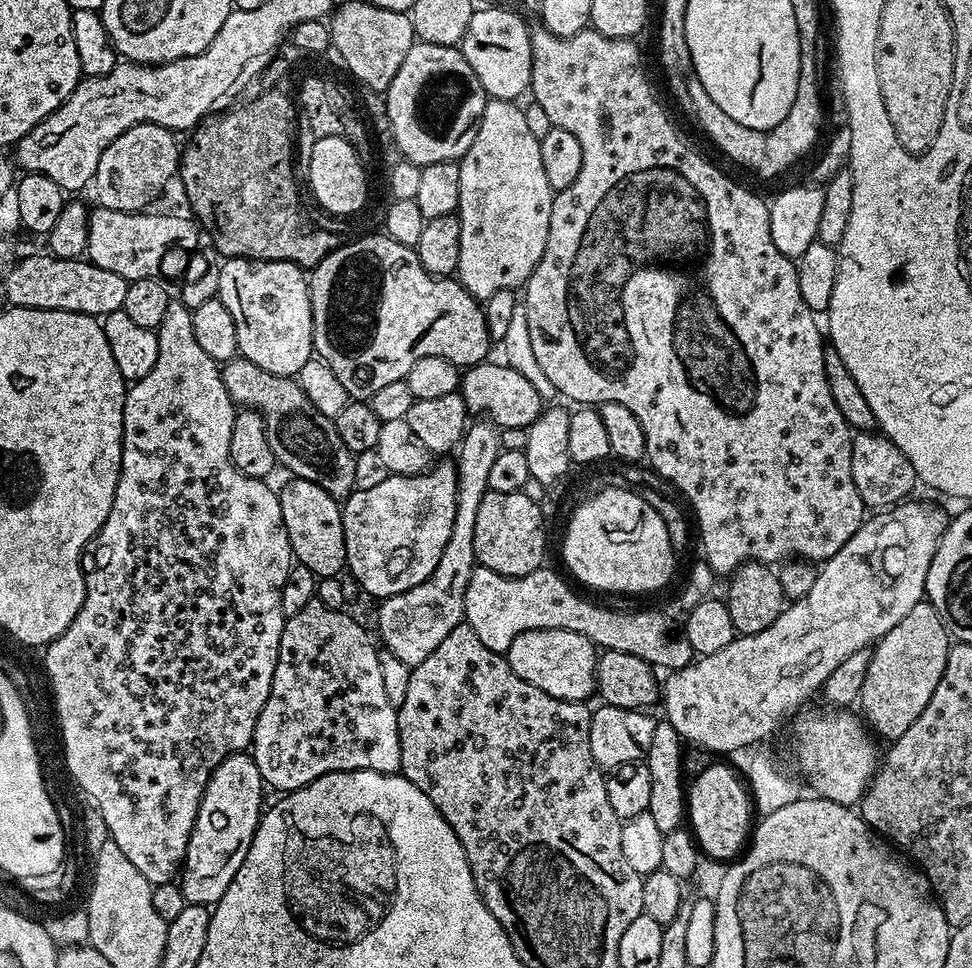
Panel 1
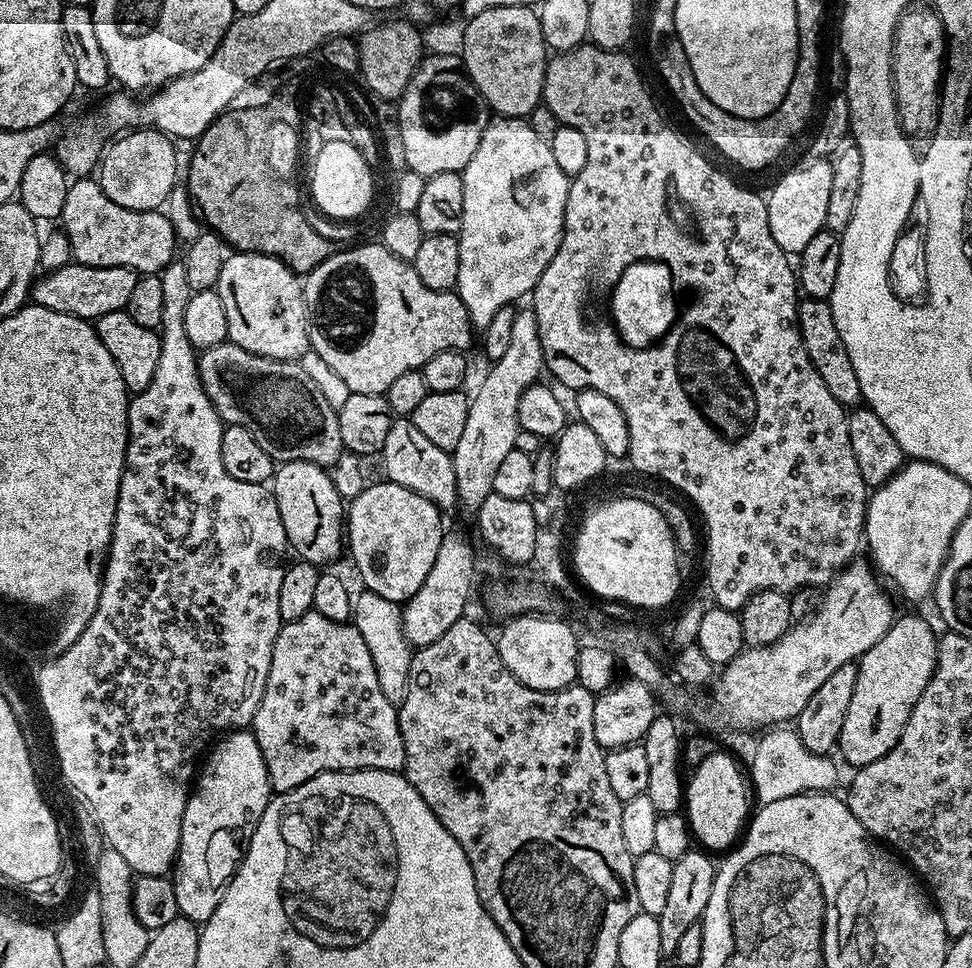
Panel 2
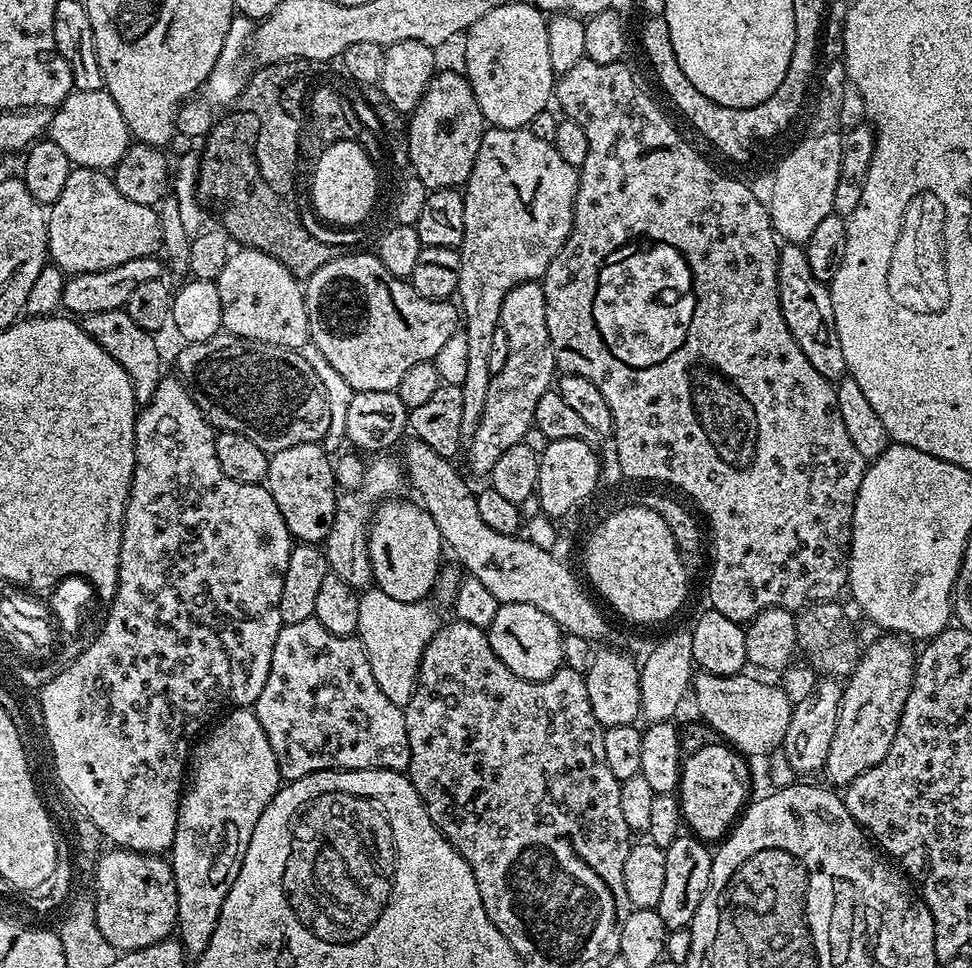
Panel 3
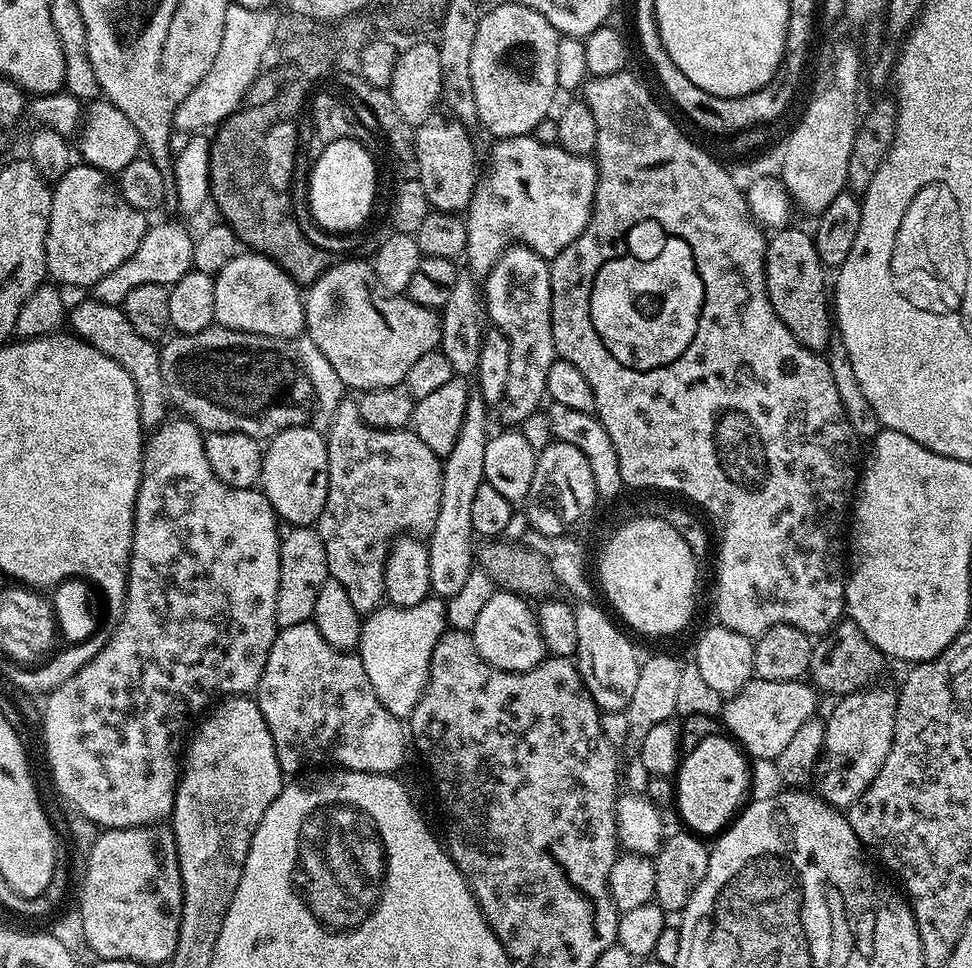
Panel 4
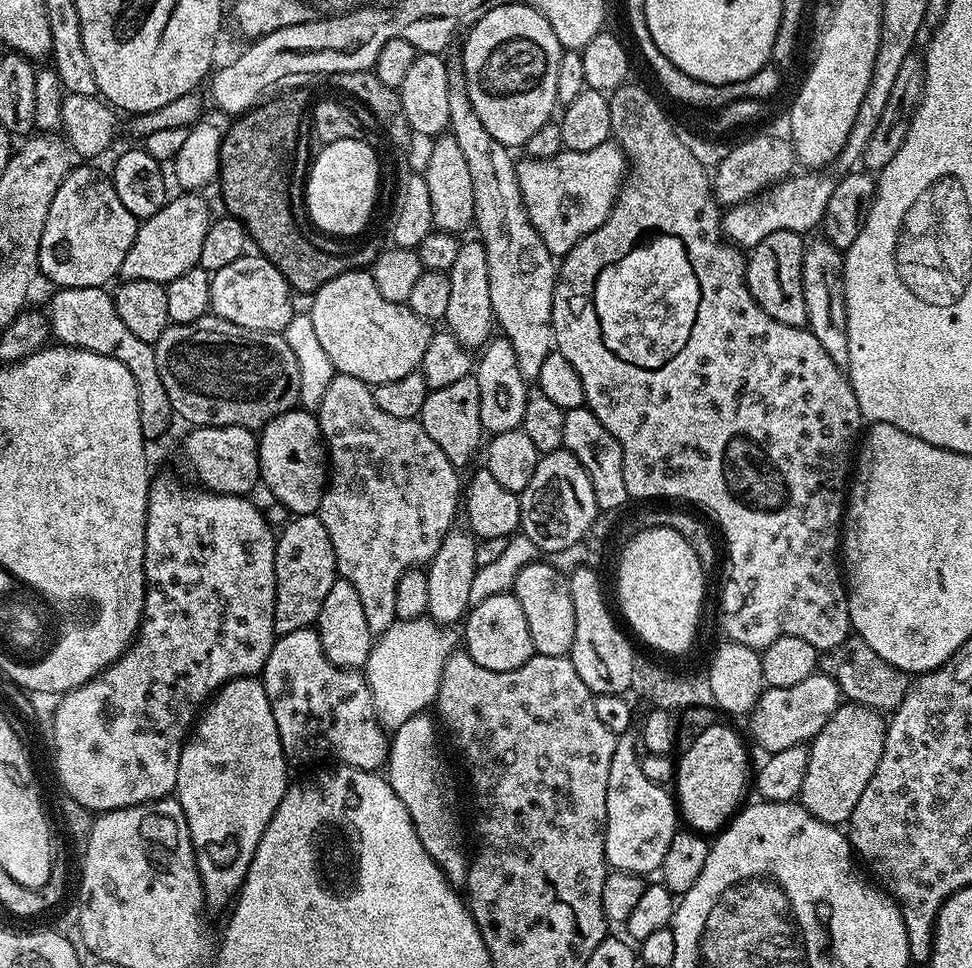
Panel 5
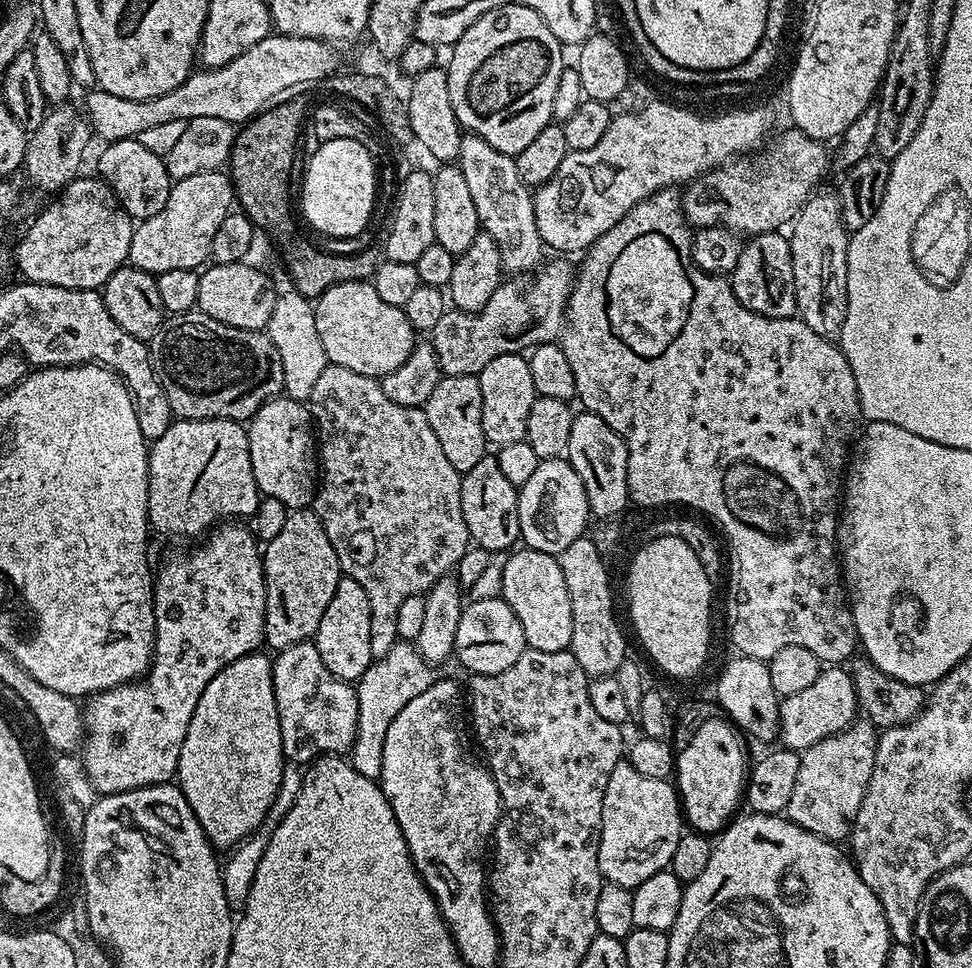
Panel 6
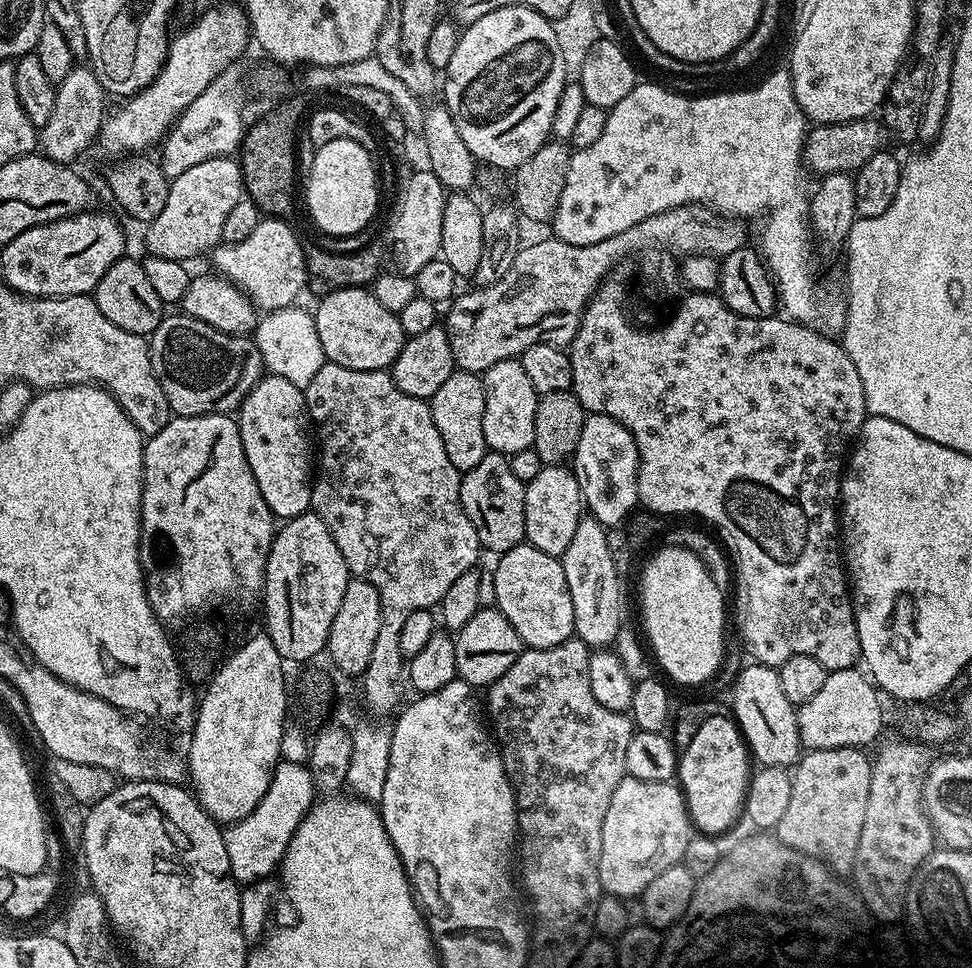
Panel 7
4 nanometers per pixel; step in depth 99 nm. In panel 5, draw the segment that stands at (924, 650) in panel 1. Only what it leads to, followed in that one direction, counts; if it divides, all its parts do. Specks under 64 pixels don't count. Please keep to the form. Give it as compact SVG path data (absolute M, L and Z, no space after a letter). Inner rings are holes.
M851 702L841 703L839 710L830 718L830 722L826 722L826 726L822 726L820 733L810 742L806 778L802 782L798 803L822 822L837 826L847 825L854 814L854 806L858 806L858 798L862 798L862 790L866 790L866 782L870 782L870 778L874 778L874 770L878 770L887 729L885 717L873 708Z

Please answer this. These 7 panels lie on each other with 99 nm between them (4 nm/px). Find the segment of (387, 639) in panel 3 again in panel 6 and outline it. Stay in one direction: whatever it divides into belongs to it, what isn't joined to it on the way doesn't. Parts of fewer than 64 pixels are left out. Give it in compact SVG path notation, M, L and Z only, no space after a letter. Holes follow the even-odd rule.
M398 642L385 656L373 659L366 674L362 674L362 678L355 681L354 687L358 698L358 730L356 731L356 740L352 743L350 763L354 770L358 770L358 774L379 781L382 770L382 746L386 746L386 730L390 730L390 722L394 722L394 718L398 718L398 714L401 712L402 706L406 706L406 702L418 698L418 694L422 694L422 690L431 686L434 679L432 672L434 672L433 665L424 661L415 643Z

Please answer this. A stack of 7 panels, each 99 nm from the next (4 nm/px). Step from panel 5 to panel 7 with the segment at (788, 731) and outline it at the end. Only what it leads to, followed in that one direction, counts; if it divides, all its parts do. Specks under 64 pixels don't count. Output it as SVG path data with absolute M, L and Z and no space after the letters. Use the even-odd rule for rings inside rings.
M859 667L829 672L826 686L796 708L801 745L808 750L864 748L880 736L884 728L884 708L875 683Z

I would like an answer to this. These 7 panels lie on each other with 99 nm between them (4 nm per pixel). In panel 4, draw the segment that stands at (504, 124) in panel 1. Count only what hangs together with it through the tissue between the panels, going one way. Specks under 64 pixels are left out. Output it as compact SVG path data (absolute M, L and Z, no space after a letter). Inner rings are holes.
M535 135L526 136L505 136L495 141L496 145L492 148L492 153L488 156L488 173L479 177L476 189L472 195L472 201L466 213L466 223L468 225L468 233L466 234L466 261L468 260L467 271L473 277L487 277L488 272L498 262L498 258L514 244L524 244L530 250L534 250L543 260L551 262L558 254L562 254L562 250L566 250L566 246L570 246L570 242L574 242L574 238L578 238L578 234L582 234L582 230L586 230L586 222L592 213L594 206L594 194L596 193L596 161L587 156L579 156L578 154L570 154L559 144L543 144L536 140ZM479 390L469 391L466 415L462 418L462 430L458 432L458 442L448 456L443 457L442 467L442 502L438 506L438 518L434 522L426 543L430 554L431 595L449 598L458 594L465 585L466 578L474 567L474 548L472 552L472 519L470 506L474 506L474 494L478 486L484 483L486 470L486 446L490 429L488 429L488 412L490 405L484 401Z

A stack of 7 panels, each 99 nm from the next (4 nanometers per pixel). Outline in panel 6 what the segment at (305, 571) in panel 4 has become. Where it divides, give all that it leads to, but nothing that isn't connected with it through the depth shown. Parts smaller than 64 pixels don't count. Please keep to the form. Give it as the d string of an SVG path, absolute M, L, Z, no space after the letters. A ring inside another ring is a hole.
M292 510L287 515L272 541L262 548L266 578L264 638L272 650L289 648L315 637L318 622L322 622L322 614L330 606L342 575L338 554L334 554L334 546L330 546L330 538L326 538L326 530L322 530L315 511Z

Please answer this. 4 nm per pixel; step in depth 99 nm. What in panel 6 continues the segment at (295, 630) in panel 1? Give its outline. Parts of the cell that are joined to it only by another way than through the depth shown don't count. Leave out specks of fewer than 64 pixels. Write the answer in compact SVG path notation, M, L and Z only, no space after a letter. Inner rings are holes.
M315 643L279 649L272 660L272 677L285 761L304 766L329 754L351 753L358 730L356 689L326 670Z

